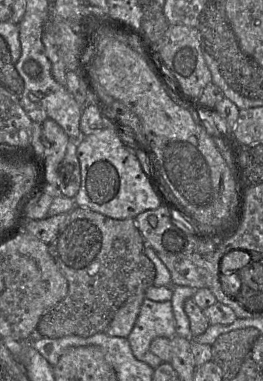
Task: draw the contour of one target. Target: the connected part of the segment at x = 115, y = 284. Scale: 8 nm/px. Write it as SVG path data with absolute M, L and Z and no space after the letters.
M76 206L67 213L67 219L57 236L48 244L48 251L55 260L68 284L66 297L40 319L36 335L51 339L66 336L88 337L104 332L116 312L135 294L144 294L153 286L156 269L144 253L145 240L133 218L113 219L89 208Z

